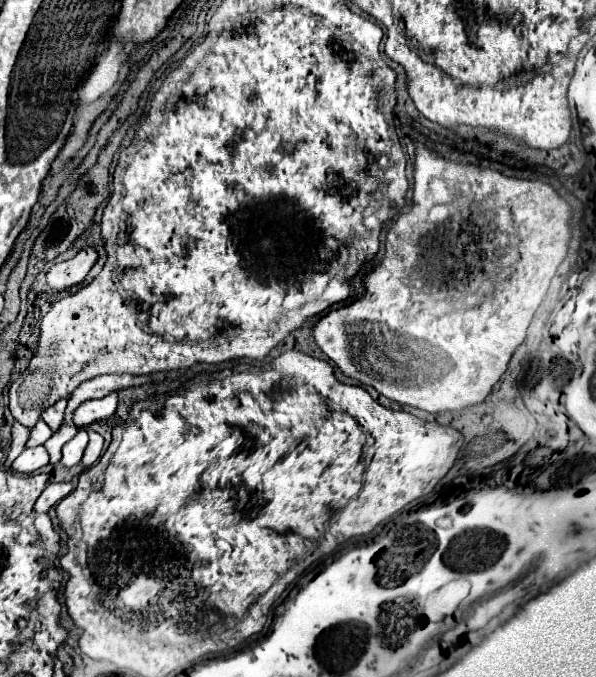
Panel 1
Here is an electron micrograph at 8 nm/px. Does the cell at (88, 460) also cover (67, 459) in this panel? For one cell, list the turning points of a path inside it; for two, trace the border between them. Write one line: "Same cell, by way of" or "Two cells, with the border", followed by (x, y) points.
Two cells, with the border (81, 462), (86, 446), (89, 442), (89, 434), (87, 428)

